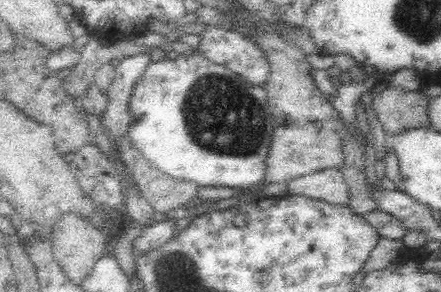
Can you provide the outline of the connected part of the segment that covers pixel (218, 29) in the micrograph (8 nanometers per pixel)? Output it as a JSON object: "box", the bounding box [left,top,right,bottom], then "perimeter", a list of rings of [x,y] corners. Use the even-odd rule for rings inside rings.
{"box":[196,23,266,86],"perimeter":[[[210,23],[206,24],[198,35],[200,43],[196,50],[204,58],[224,66],[248,83],[262,86],[266,81],[266,60],[262,58],[262,50],[256,44],[252,44],[251,40],[235,30]]]}

